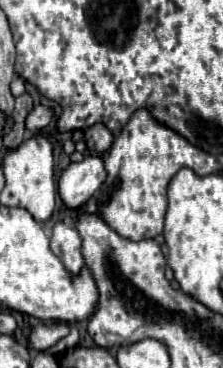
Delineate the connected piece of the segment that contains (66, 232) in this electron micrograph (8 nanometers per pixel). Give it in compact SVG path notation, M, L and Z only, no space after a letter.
M57 223L51 233L51 251L63 261L65 269L77 277L81 269L85 267L83 255L81 255L81 237L79 231L71 223Z

